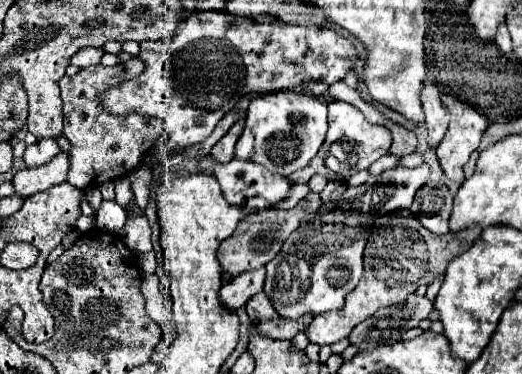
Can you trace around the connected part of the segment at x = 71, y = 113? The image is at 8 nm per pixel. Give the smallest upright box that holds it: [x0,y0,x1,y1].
[59,58,163,188]

